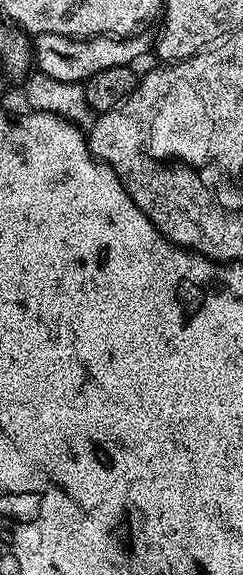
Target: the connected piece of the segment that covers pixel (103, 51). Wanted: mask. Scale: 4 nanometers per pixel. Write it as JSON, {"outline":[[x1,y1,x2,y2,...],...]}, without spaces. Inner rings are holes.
{"outline":[[37,34,34,38,34,66,39,73,58,81,87,83,106,68,132,66,140,54,149,53,150,42,141,36,126,38,67,38,57,34]]}

